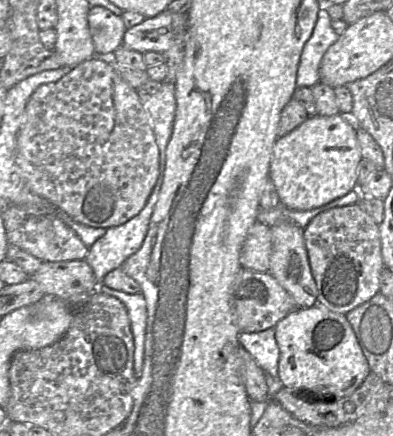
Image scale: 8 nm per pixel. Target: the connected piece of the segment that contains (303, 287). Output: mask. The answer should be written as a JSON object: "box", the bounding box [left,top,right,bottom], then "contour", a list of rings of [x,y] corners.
{"box":[269,222,317,307],"contour":[[[281,222],[270,227],[272,251],[269,274],[292,296],[298,307],[317,304],[317,286],[311,272],[304,240],[304,228],[290,222]]]}

